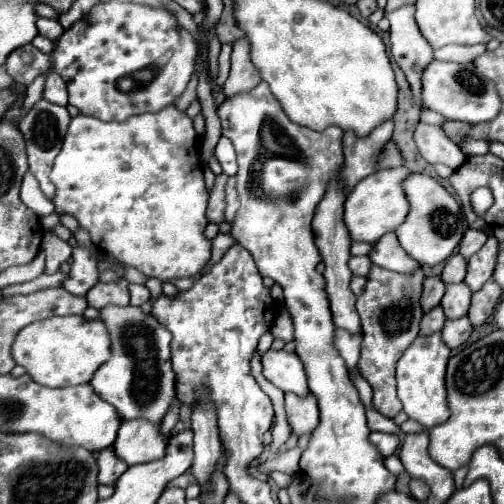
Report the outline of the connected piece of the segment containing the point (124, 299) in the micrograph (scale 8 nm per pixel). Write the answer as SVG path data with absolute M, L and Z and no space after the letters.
M120 279L120 281L116 281L116 283L96 283L90 291L88 291L88 295L86 295L86 299L88 299L88 305L90 307L96 307L96 309L100 309L100 307L104 307L104 305L108 305L108 303L112 303L112 305L128 305L130 303L130 293L128 293L128 281L126 279Z

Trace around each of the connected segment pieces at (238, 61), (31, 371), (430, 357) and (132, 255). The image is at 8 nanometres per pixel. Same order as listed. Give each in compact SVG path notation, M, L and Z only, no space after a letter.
M246 39L236 41L234 43L234 51L232 51L232 71L230 71L228 81L224 83L226 97L248 93L260 81L262 81L260 73L250 63L250 45L248 45L248 41Z
M80 315L50 317L34 321L18 331L12 343L12 357L28 375L46 387L68 387L90 383L96 369L110 357L110 339L100 319L86 321Z
M436 333L428 337L418 335L398 361L398 369L396 369L398 397L404 405L404 413L426 429L432 429L434 425L440 425L444 423L444 419L448 419L448 405L444 391L444 371L448 357L450 357L450 349L442 343L440 333Z
M168 105L158 113L132 115L122 123L100 121L96 117L78 115L68 127L60 155L54 161L50 181L56 185L52 199L58 215L72 215L92 237L92 243L112 255L116 261L130 265L146 277L160 281L176 281L194 277L210 261L212 241L204 237L208 225L206 207L208 191L196 151L196 131L192 119Z

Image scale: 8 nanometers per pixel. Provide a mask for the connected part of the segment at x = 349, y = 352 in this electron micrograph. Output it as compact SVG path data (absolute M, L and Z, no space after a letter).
M338 329L336 331L336 349L340 351L340 355L344 357L348 369L356 367L358 365L358 357L360 357L360 343L362 343L362 337L358 333L348 333L344 329Z

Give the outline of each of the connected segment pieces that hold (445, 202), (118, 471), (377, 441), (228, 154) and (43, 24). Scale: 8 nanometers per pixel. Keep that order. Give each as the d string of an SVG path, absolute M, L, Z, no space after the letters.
M410 173L408 179L404 179L404 193L410 203L410 213L396 229L402 249L420 265L438 265L446 261L462 241L466 221L460 205L434 177L426 173Z
M106 447L104 451L100 451L98 455L98 481L104 485L114 485L118 481L118 477L128 469L128 465L120 459L116 459L116 455L112 455L112 447Z
M370 433L370 443L378 447L378 451L388 457L388 455L394 455L398 451L398 437L396 435L390 435L390 433Z
M222 137L216 145L216 159L220 161L222 169L226 175L236 175L238 171L238 165L236 165L236 151L234 151L234 145L228 137Z
M38 19L36 21L36 27L38 27L38 33L50 41L56 41L60 35L62 35L62 27L58 23L58 19Z

